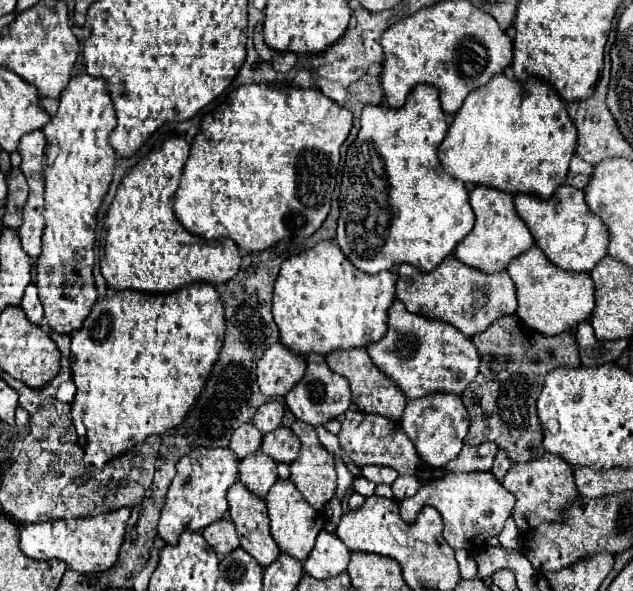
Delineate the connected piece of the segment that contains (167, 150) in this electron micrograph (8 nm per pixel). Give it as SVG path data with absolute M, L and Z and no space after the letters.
M174 136L156 146L122 180L114 202L106 214L106 246L102 256L102 276L116 290L138 290L144 294L174 292L186 284L224 284L240 270L240 252L230 238L216 242L192 236L176 218L172 202L186 164L190 146L182 136Z

